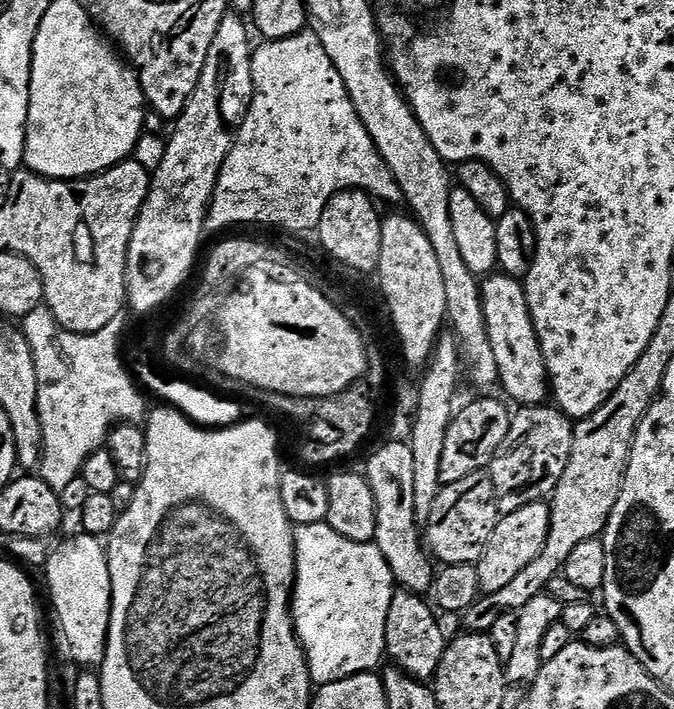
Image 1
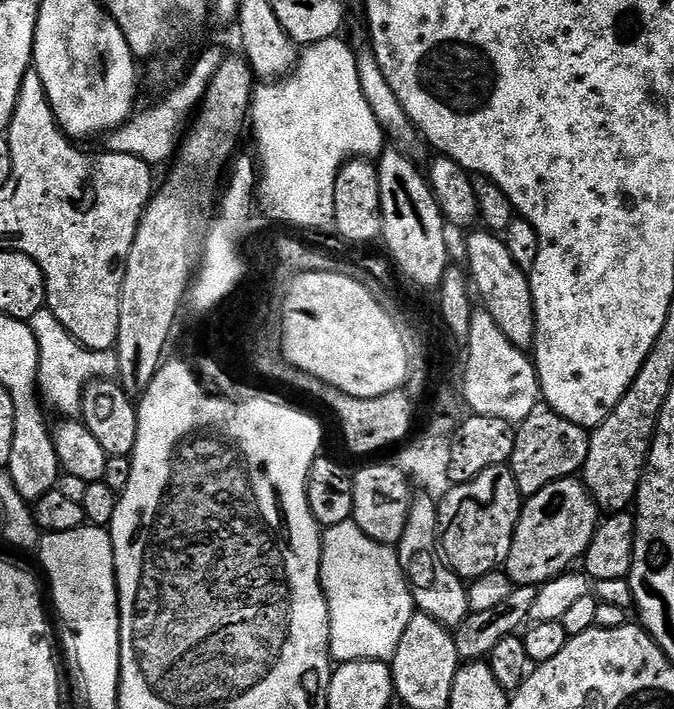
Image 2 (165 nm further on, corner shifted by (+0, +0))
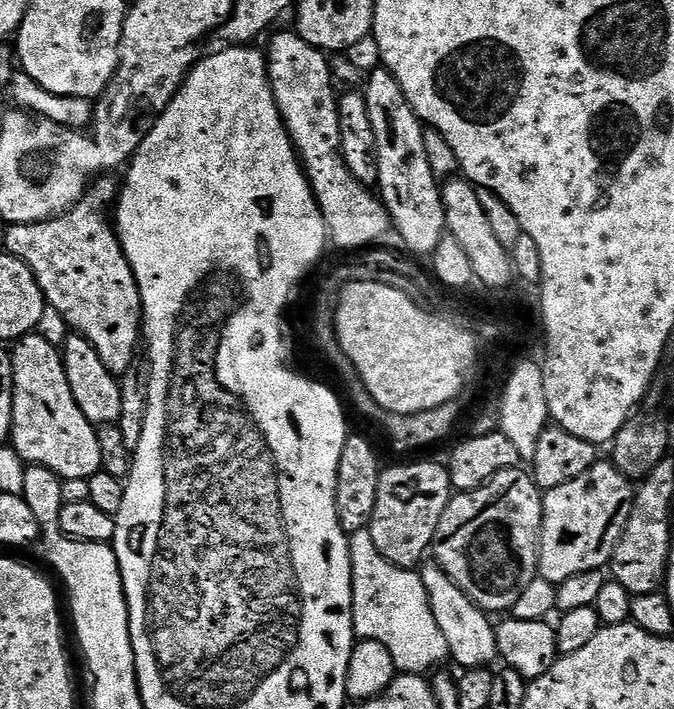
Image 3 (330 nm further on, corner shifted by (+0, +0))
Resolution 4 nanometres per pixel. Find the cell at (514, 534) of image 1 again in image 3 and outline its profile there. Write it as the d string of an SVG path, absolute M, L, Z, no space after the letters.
M598 462L574 482L547 489L544 497L544 526L540 535L539 575L558 586L574 574L611 565L612 555L623 538L637 489L611 462Z

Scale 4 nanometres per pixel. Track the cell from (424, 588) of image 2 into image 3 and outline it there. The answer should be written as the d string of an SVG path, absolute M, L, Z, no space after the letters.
M428 562L419 569L422 586L430 598L430 608L434 610L434 620L448 643L451 663L461 664L461 669L488 668L497 663L498 653L494 639L494 624L489 613L459 588L446 574L446 570L435 562Z

